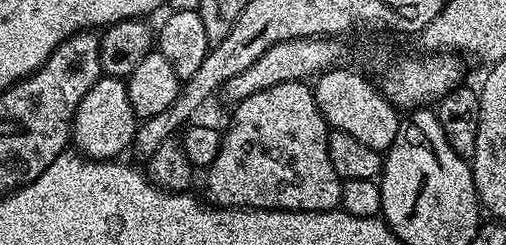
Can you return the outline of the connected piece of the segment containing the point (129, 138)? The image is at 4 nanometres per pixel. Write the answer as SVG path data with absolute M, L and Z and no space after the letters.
M102 77L98 83L91 85L87 97L83 97L79 103L73 118L72 146L82 156L91 159L116 160L120 151L128 152L132 148L138 122L139 116L133 108L126 80L121 77Z

